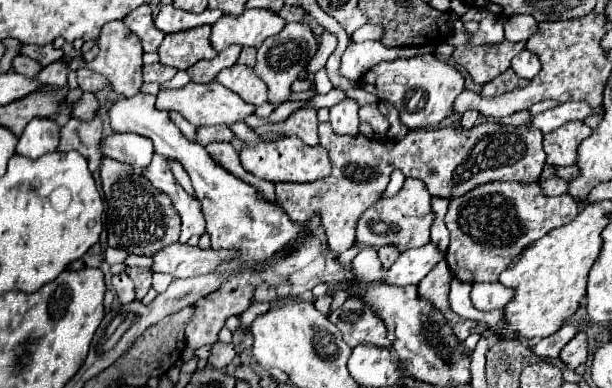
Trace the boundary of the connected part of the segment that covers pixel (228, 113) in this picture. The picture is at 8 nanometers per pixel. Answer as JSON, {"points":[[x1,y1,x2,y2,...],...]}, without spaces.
{"points":[[188,82,180,90,158,92,158,104,156,106,160,110,176,110,176,112,180,112,196,128,200,128,200,126,216,126,216,124,232,126,234,122,242,122,244,118,252,116,254,110,256,110,254,106,248,106,248,102,242,102,242,98,238,98,238,94,226,90,226,86,222,86,218,82,210,82,210,84]]}

